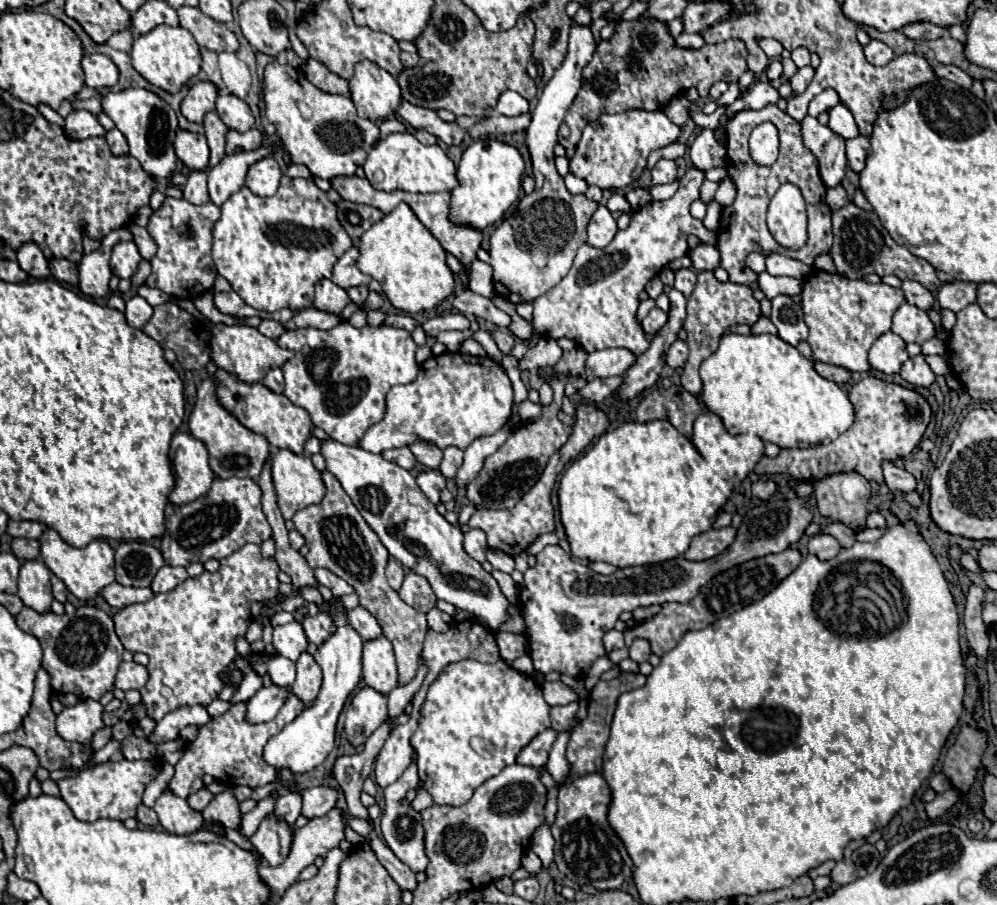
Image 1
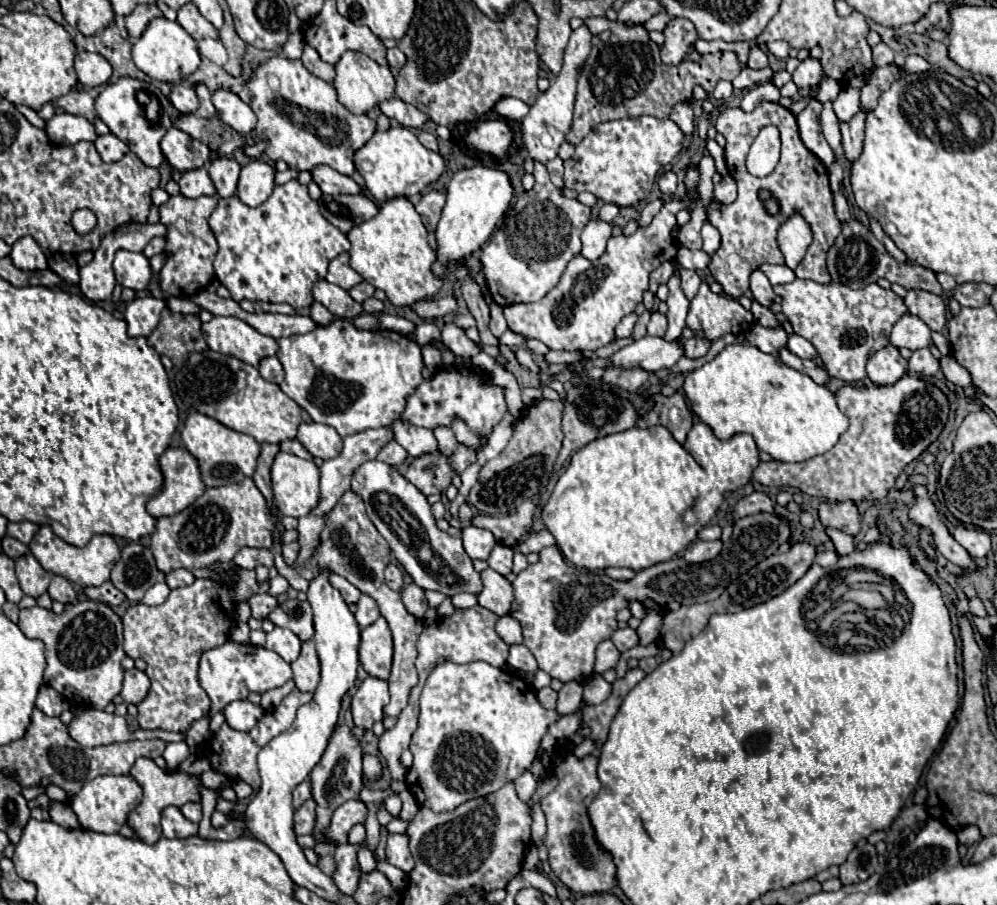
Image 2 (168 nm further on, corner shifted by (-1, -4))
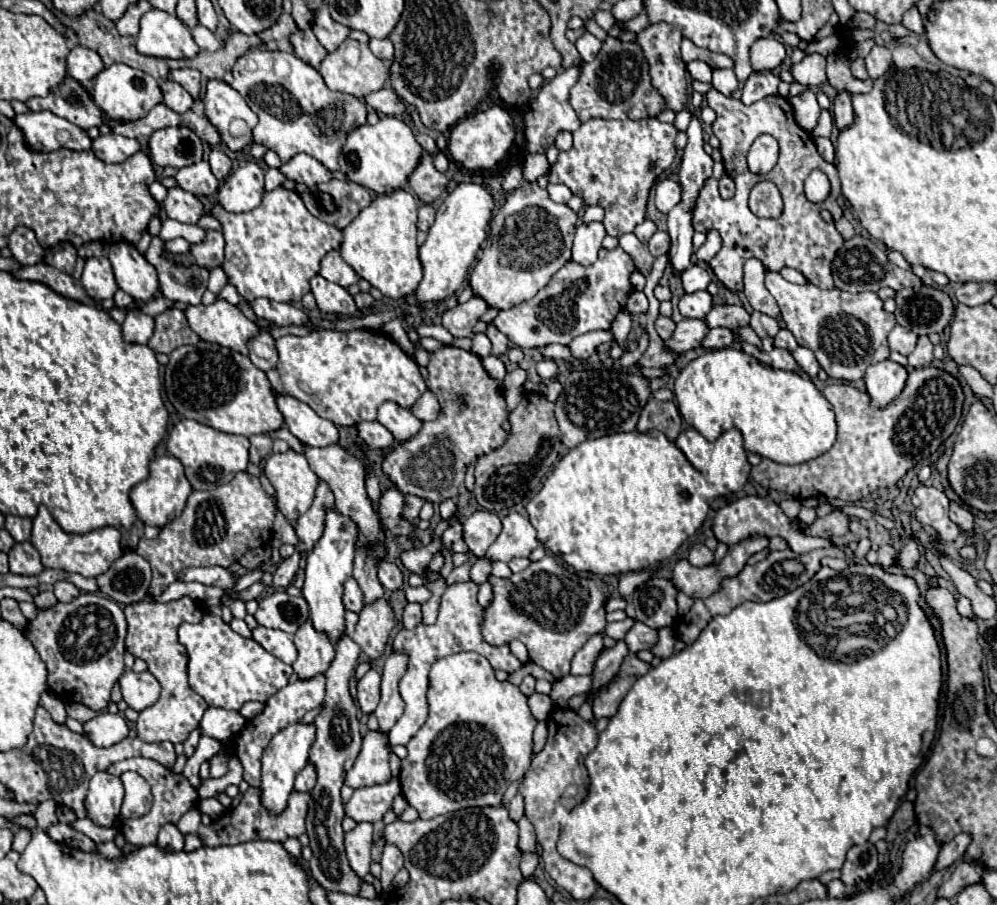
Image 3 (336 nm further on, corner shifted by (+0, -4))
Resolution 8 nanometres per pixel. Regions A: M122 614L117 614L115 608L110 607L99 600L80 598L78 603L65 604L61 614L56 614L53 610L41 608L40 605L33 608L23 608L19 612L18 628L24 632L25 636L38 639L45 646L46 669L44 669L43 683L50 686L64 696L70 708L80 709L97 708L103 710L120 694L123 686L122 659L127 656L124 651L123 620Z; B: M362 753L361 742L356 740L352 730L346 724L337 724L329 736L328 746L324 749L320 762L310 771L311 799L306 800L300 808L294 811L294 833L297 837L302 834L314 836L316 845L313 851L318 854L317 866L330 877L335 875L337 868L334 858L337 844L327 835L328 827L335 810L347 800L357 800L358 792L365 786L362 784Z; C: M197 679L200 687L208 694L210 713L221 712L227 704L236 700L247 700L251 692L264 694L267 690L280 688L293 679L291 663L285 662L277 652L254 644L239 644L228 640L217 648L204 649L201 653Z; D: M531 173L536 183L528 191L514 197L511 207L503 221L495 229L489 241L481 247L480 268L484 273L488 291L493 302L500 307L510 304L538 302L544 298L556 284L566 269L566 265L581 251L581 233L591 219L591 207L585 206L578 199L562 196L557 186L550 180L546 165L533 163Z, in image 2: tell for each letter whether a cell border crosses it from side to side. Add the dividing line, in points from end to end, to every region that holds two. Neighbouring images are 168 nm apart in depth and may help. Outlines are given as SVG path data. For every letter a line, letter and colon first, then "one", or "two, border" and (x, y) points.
A: one
B: two, border (312, 798), (315, 804), (313, 834)
C: one
D: one

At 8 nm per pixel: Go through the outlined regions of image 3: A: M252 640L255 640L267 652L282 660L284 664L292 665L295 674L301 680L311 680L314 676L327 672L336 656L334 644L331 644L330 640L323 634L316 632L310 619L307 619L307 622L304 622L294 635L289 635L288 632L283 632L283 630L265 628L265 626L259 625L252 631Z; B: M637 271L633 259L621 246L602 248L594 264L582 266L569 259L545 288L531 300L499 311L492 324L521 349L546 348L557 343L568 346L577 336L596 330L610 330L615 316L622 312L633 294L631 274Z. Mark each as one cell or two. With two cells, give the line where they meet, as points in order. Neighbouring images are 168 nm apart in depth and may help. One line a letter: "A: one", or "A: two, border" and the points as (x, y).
A: two, border (292, 635), (297, 653), (292, 664)
B: one

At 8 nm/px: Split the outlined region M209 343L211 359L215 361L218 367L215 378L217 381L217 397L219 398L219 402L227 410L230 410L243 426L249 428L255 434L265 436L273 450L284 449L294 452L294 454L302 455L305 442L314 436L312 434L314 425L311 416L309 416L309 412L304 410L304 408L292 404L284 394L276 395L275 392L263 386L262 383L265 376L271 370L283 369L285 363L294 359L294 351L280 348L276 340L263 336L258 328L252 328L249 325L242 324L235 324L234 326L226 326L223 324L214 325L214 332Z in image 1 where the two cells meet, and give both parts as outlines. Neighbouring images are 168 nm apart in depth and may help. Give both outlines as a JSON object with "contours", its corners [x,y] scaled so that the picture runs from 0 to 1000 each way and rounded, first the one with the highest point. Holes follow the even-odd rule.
{"contours":[[[[215,359],[210,379],[212,397],[216,399],[219,408],[236,415],[243,424],[263,423],[272,409],[284,408],[285,402],[296,394],[295,388],[281,385],[277,376],[264,371],[259,362],[250,359]]],[[[218,409],[218,439],[220,444],[238,461],[238,464],[256,480],[266,482],[274,497],[285,496],[303,503],[306,488],[313,482],[315,474],[310,455],[293,446],[285,435],[277,436],[276,433],[259,424],[243,424],[236,415],[229,414],[225,409]]]]}

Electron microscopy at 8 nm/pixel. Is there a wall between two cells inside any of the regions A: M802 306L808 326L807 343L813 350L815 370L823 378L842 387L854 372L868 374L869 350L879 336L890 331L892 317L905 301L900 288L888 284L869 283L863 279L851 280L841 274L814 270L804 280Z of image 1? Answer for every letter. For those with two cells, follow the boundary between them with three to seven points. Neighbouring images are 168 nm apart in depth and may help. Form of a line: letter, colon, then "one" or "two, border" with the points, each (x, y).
A: two, border (814, 361), (819, 360), (840, 365), (852, 372)

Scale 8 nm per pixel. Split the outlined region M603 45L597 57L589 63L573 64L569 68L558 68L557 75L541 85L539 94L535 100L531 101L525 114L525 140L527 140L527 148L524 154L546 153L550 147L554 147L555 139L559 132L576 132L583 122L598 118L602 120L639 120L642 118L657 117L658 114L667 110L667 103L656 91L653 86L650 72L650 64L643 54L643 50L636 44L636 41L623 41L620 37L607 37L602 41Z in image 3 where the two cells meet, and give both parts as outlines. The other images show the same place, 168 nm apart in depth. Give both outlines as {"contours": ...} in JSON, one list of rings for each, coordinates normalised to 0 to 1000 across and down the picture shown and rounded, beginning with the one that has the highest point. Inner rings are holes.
{"contours":[[[[614,40],[609,41],[604,48],[602,57],[594,69],[589,71],[583,70],[581,87],[572,99],[572,114],[583,136],[595,130],[604,133],[627,133],[628,130],[641,133],[659,129],[660,126],[669,122],[667,109],[655,95],[653,84],[651,83],[652,71],[650,71],[650,66],[647,64],[641,49],[638,49],[637,44],[625,45],[622,41],[614,42]]],[[[580,70],[568,76],[560,75],[559,83],[552,91],[544,93],[537,110],[528,117],[531,124],[527,126],[527,155],[529,155],[527,172],[535,169],[548,169],[550,164],[556,162],[561,146],[574,147],[583,140],[584,136],[572,114],[572,99],[581,87],[582,74],[583,71]]]]}

